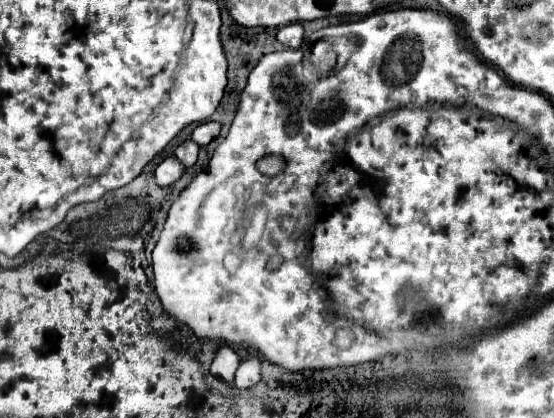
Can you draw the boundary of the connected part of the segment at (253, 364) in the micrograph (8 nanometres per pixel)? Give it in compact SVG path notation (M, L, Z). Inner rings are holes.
M248 358L240 364L236 378L234 378L234 386L236 388L252 388L254 384L258 384L260 380L260 360L258 358Z

